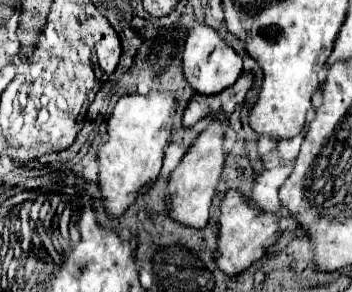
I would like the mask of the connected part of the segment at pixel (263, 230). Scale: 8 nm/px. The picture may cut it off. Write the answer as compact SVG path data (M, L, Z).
M228 190L224 200L220 202L220 220L218 220L218 248L214 254L214 262L226 276L236 276L248 270L256 260L260 260L266 250L276 244L282 230L278 226L278 216L262 214L246 198L236 192Z

